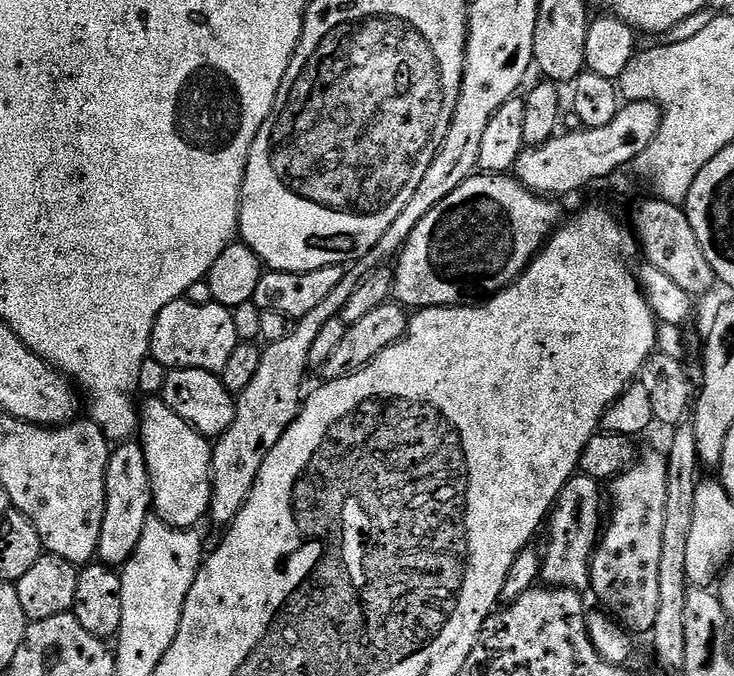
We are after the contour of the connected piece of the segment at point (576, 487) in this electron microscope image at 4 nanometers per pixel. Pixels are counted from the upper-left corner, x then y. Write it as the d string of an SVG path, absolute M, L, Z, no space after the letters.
M583 474L568 479L546 521L548 545L542 551L542 580L545 585L573 590L589 587L588 565L592 562L592 552L600 538L605 508L606 500L602 495L601 481Z

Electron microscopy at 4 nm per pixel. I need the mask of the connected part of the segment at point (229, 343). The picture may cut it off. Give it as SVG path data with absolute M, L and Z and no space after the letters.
M187 298L170 302L170 306L163 308L154 322L150 356L167 370L189 368L190 370L206 370L218 374L226 366L230 354L234 354L237 344L242 340L242 333L235 329L232 315L233 309L224 308L215 302L206 306L194 306L194 302L190 302Z

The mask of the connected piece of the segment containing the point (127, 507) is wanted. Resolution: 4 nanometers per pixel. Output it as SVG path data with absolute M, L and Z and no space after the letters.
M120 442L111 449L106 466L106 510L102 518L102 534L98 538L96 555L99 563L107 564L113 570L123 569L125 562L134 554L138 538L152 506L152 483L146 466L144 450L136 442Z

